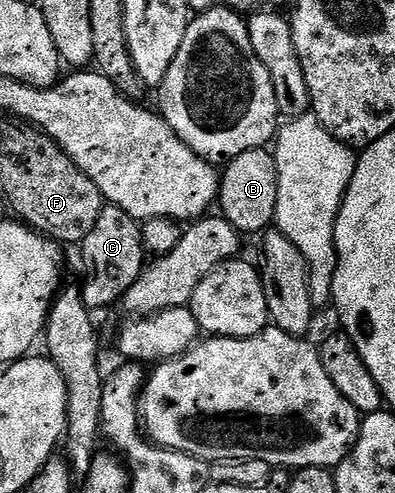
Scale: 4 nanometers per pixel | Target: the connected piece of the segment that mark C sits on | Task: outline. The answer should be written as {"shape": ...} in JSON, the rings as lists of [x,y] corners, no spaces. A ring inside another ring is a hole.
{"shape":[[[105,204],[94,231],[86,235],[84,249],[84,282],[79,282],[82,302],[88,310],[108,309],[126,295],[126,291],[144,270],[146,254],[142,243],[141,222],[134,220],[122,207]]]}

